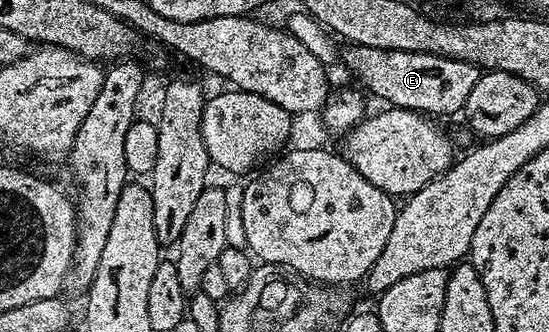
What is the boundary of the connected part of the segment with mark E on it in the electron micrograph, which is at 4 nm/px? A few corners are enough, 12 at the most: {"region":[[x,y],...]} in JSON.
{"region":[[344,49],[369,95],[464,112],[481,68],[431,53]]}

